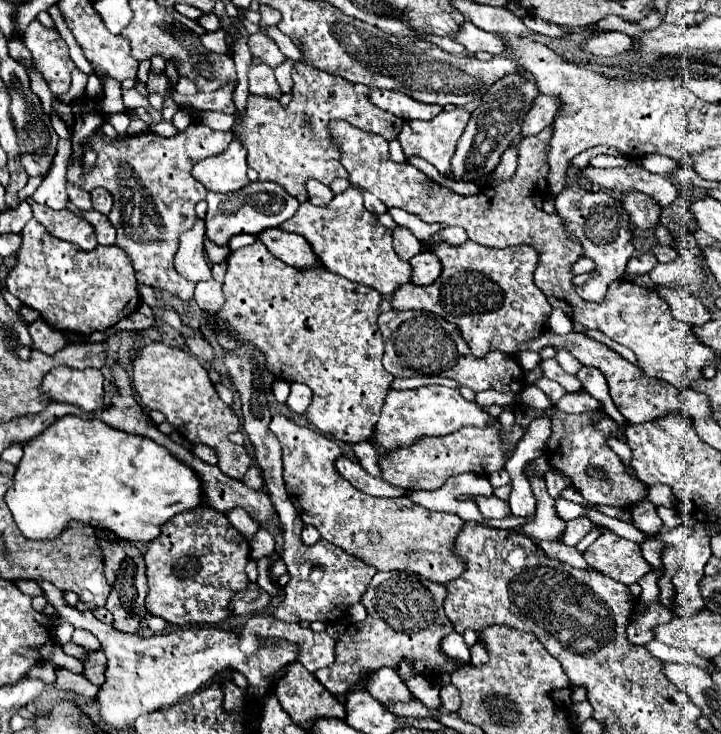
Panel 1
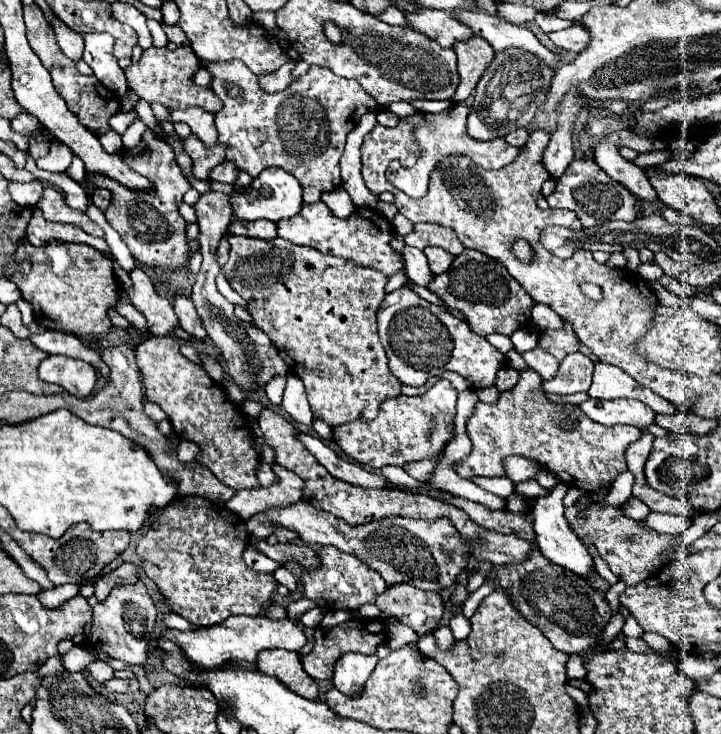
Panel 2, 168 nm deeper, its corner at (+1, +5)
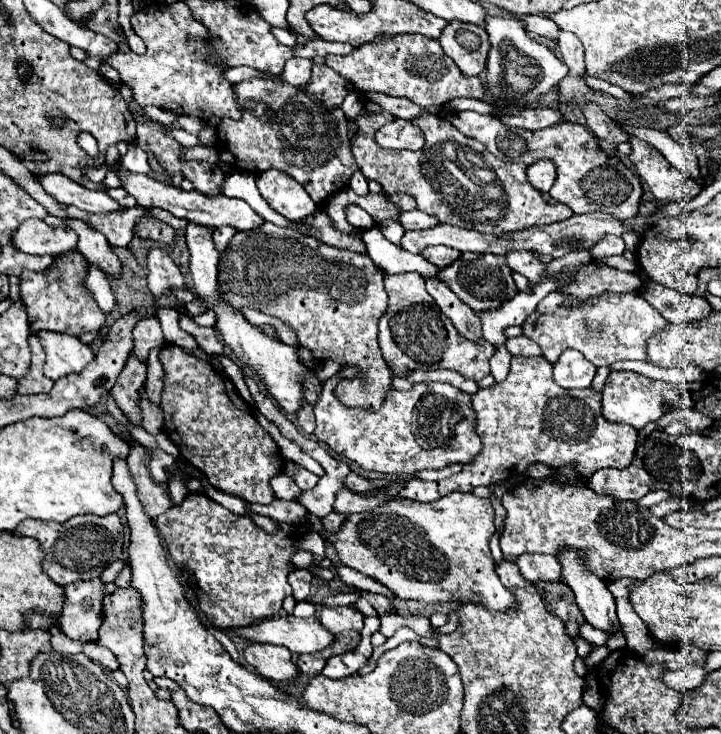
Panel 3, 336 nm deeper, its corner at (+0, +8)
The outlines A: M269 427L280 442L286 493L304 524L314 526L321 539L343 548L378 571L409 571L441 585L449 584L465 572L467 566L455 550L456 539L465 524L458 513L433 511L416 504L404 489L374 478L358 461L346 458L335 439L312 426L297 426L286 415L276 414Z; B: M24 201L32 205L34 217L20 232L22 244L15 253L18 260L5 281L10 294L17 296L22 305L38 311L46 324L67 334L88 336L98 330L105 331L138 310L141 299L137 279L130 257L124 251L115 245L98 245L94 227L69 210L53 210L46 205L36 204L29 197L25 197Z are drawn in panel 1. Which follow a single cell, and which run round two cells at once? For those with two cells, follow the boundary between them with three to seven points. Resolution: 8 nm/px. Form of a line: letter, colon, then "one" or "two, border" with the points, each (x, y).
A: two, border (342, 455), (333, 462), (333, 465), (344, 478), (363, 493), (386, 497), (406, 495)
B: two, border (33, 218), (56, 237), (70, 241), (82, 249), (88, 250), (98, 245)

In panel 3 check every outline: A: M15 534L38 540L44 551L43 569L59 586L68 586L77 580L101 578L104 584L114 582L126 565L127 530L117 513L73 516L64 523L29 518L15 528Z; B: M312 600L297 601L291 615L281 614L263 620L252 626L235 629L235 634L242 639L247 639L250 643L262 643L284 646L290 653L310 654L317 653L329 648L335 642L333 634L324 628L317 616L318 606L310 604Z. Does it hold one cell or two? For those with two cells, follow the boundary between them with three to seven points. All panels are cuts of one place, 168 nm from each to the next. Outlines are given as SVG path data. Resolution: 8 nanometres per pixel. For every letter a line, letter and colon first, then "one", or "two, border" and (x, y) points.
A: two, border (125, 559), (121, 558), (110, 563), (101, 572), (100, 576)
B: two, border (292, 615), (298, 617), (316, 615)

